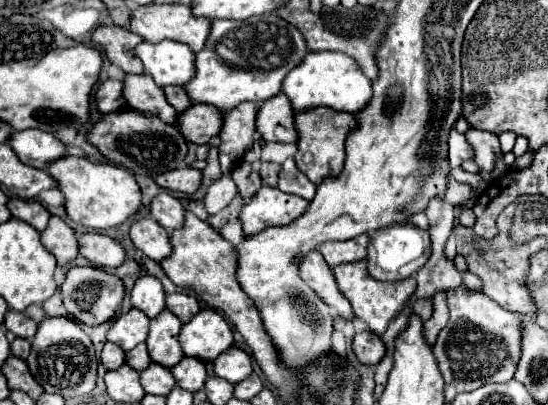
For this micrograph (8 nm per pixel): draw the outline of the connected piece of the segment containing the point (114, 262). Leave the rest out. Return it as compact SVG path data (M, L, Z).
M103 233L81 235L79 253L99 267L119 267L125 261L125 249L121 243Z

